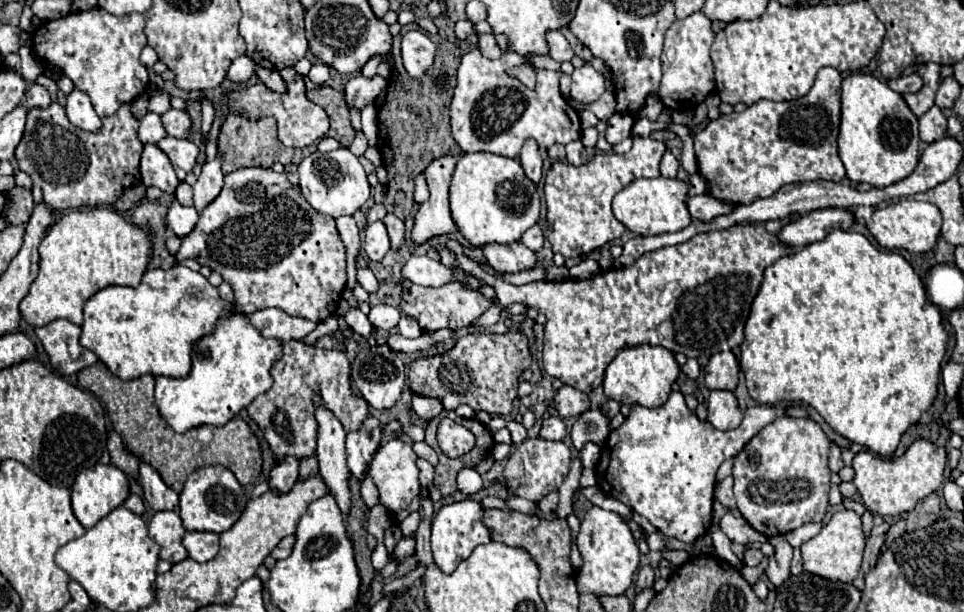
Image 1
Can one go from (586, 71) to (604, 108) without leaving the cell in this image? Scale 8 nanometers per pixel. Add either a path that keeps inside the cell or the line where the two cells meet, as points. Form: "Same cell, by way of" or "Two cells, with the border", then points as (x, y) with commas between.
Two cells, with the border (569, 99), (574, 99), (575, 101), (582, 103), (583, 105), (593, 104), (602, 97), (602, 94), (604, 94), (606, 90)

